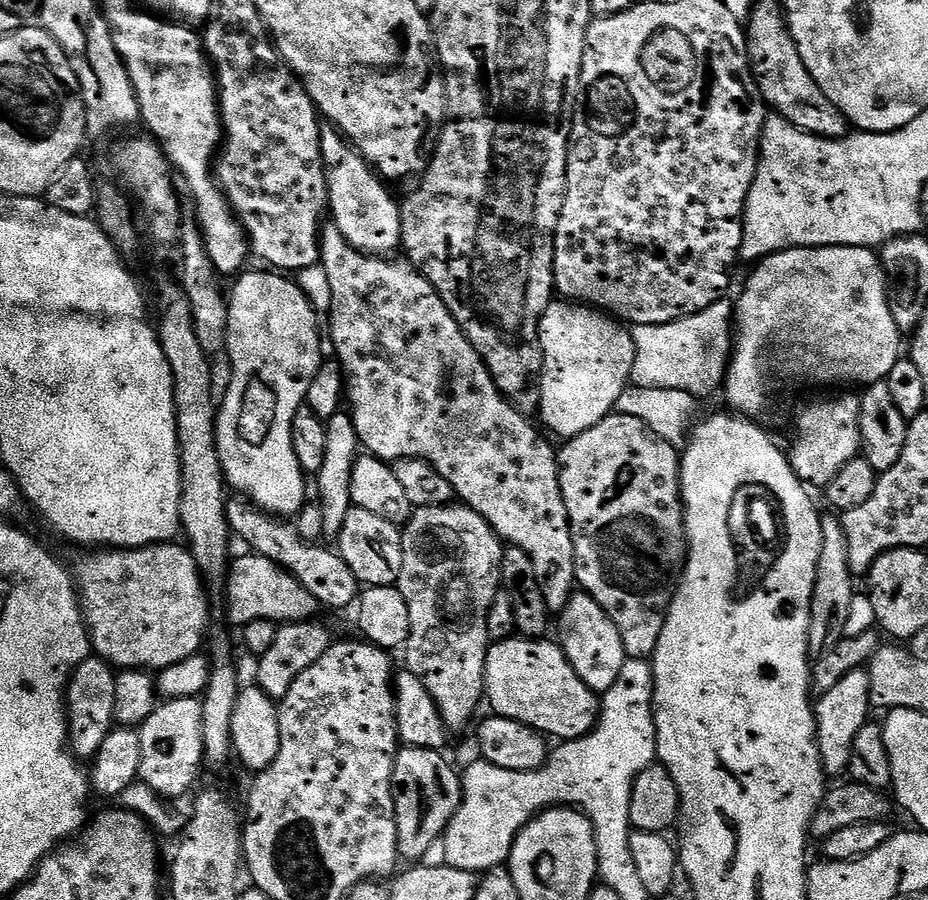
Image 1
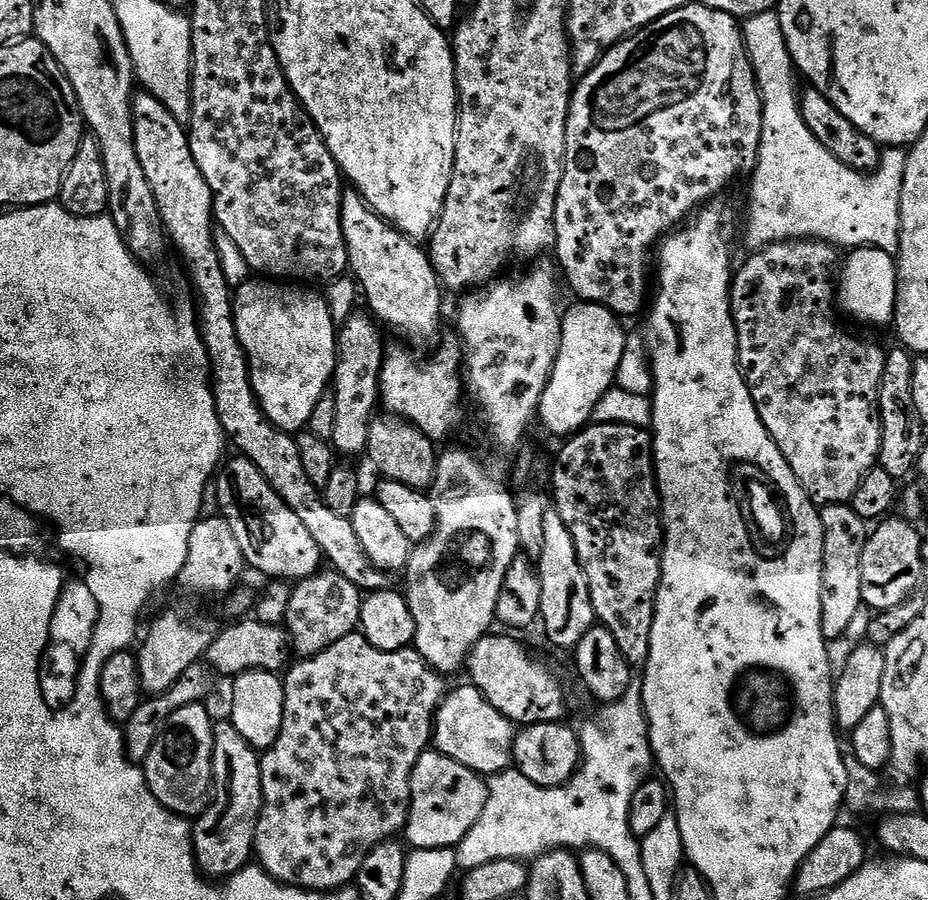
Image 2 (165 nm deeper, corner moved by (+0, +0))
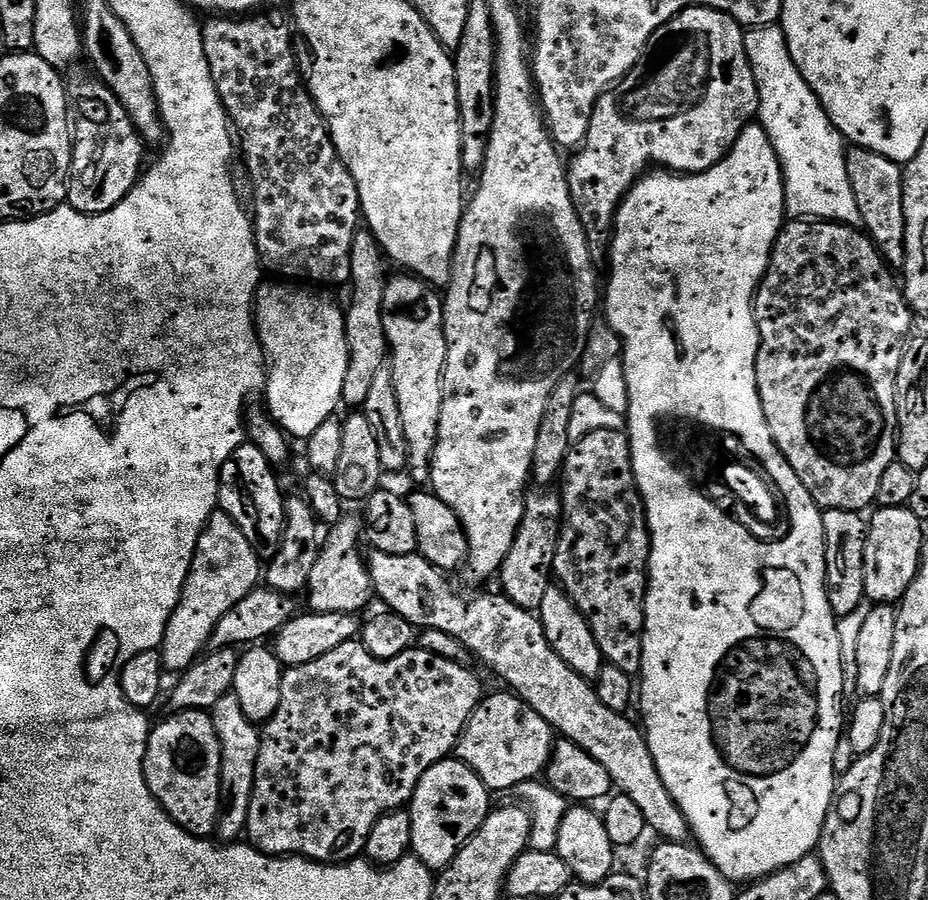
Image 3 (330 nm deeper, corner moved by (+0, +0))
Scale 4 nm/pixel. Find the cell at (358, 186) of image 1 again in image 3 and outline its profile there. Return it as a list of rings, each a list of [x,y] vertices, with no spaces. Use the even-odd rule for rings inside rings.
[[[396,274],[384,285],[384,329],[388,339],[390,353],[390,382],[394,386],[394,394],[398,398],[398,410],[402,418],[402,430],[406,434],[408,447],[408,468],[417,480],[417,485],[424,486],[429,483],[432,455],[438,442],[438,426],[442,414],[442,398],[444,397],[444,367],[448,343],[444,333],[444,301],[441,293],[433,285],[425,284],[418,276],[411,274]]]

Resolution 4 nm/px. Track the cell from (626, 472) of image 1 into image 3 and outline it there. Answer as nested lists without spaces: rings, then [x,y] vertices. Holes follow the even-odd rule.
[[[598,429],[575,441],[564,463],[558,495],[562,523],[552,563],[555,579],[591,626],[605,661],[628,676],[639,677],[644,649],[644,599],[648,593],[648,559],[652,543],[644,500],[636,485],[627,431]]]

